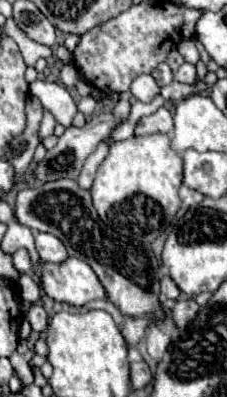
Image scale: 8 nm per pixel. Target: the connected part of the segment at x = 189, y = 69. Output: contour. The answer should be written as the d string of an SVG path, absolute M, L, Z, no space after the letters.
M183 64L179 70L177 70L177 74L175 74L175 80L177 82L183 82L183 84L191 84L191 82L195 82L195 78L197 78L197 74L195 74L195 66L193 64Z

